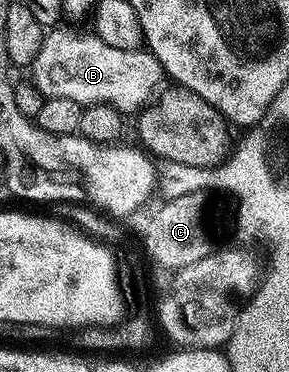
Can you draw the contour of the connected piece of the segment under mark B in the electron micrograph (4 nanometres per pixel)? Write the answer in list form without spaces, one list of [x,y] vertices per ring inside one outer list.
[[[53,27],[46,32],[43,47],[39,47],[39,55],[35,55],[31,66],[31,80],[45,98],[73,99],[83,107],[109,105],[112,109],[120,109],[125,115],[136,114],[149,104],[149,89],[156,90],[162,84],[160,81],[163,81],[163,66],[153,58],[152,53],[144,48],[119,51],[119,47],[107,47],[107,43],[103,43],[103,39],[96,35],[77,37],[73,30],[61,28]]]

